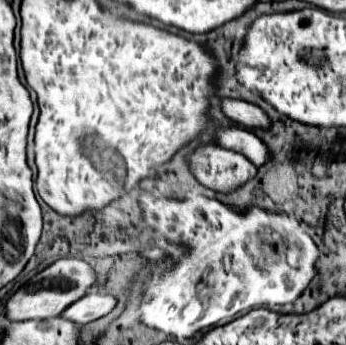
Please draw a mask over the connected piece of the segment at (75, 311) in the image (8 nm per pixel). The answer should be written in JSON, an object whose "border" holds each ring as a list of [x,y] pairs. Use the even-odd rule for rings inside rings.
{"border":[[[86,293],[82,299],[72,303],[60,317],[74,321],[78,325],[86,325],[94,319],[100,319],[108,315],[116,305],[116,299],[112,295],[100,295],[100,293]]]}

